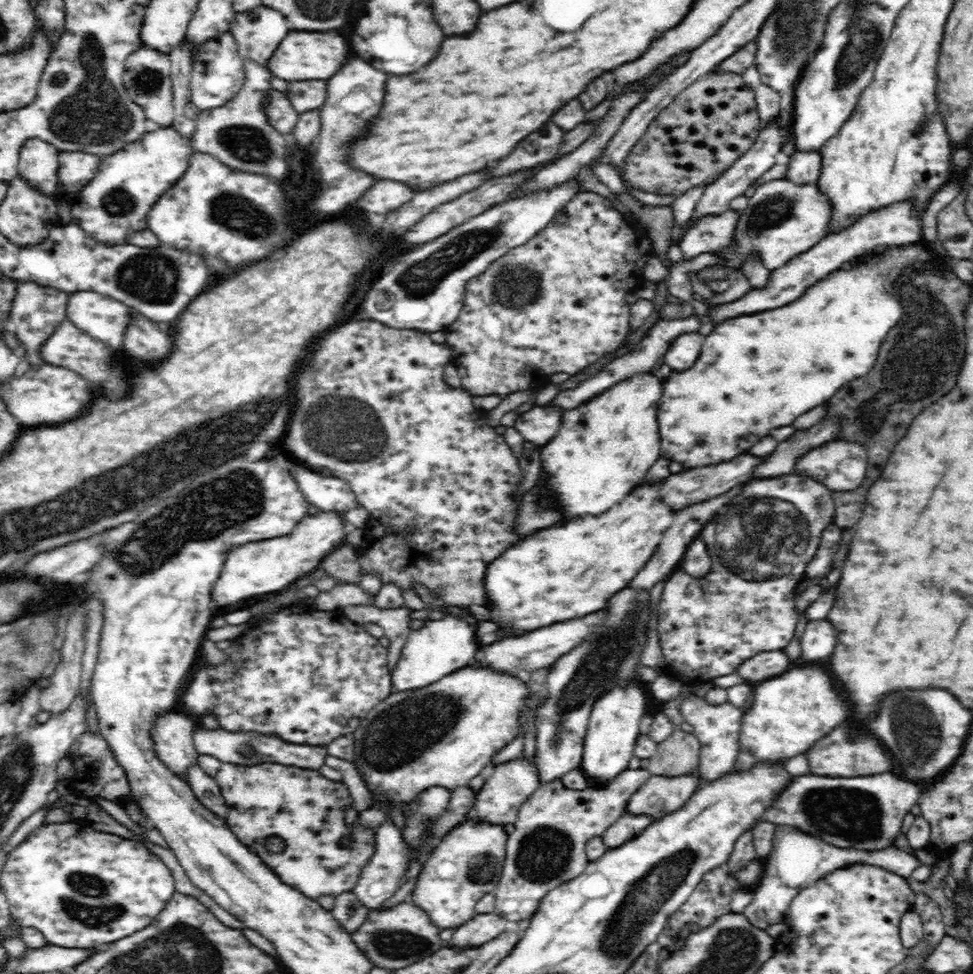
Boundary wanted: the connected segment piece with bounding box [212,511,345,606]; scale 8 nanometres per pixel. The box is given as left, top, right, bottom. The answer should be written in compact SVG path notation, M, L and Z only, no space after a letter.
M320 511L314 516L306 516L302 524L298 524L294 532L284 538L270 538L236 546L226 552L228 556L226 562L223 562L224 568L221 568L220 578L212 586L212 600L218 606L232 606L236 602L244 602L246 598L258 598L272 592L280 592L304 574L319 568L323 558L344 544L344 540L345 532L340 512Z

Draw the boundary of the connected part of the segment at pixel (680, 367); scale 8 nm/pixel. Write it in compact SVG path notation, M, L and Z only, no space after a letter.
M689 331L679 334L668 347L662 362L668 364L672 371L683 371L694 366L699 357L704 335L698 331Z

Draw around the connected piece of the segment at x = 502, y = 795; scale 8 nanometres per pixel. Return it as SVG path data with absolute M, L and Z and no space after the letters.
M522 756L502 763L486 778L484 786L475 794L475 803L467 814L467 820L487 822L488 824L512 824L516 822L520 806L528 797L540 788L539 776L534 766L533 757Z

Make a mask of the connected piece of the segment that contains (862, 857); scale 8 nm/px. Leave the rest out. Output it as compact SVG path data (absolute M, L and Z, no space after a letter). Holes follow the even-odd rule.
M776 825L772 850L766 856L766 872L762 877L762 882L759 882L752 892L752 900L744 909L743 915L752 926L764 931L773 925L784 925L790 904L800 890L814 884L826 874L830 874L832 870L842 869L856 863L882 866L882 868L905 878L910 876L918 866L921 866L921 862L914 854L906 853L898 847L884 848L884 850L876 850L876 852L836 848L836 846L822 842L820 838L806 836L805 832L800 832L792 826ZM794 846L796 846L796 850L790 850Z

